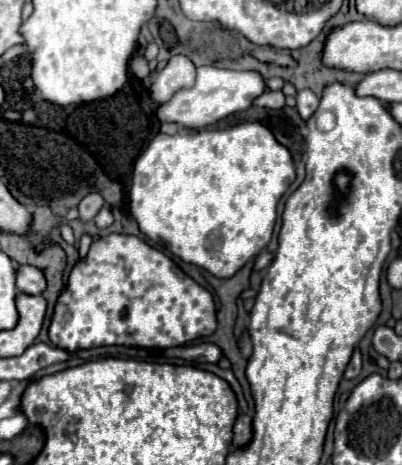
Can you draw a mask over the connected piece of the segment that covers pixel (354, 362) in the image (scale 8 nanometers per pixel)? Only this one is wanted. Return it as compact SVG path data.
M355 348L353 358L345 370L345 378L355 378L355 376L359 376L359 372L361 372L361 352L359 352L359 348Z

